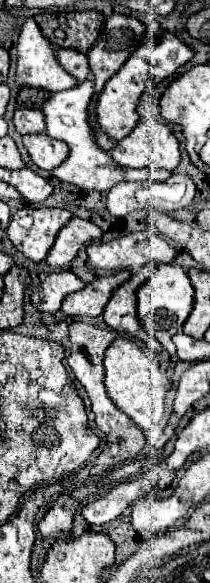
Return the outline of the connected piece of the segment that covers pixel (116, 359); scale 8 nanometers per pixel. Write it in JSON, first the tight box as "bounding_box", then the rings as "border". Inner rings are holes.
{"bounding_box":[105,337,167,431],"border":[[[119,337],[105,351],[105,387],[109,399],[129,415],[143,431],[157,427],[165,415],[165,397],[167,397],[167,379],[161,373],[157,361],[149,359],[135,341]]]}

